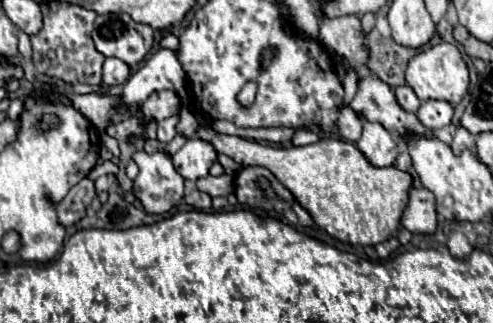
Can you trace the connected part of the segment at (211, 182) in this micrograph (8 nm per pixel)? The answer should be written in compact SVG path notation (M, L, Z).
M222 174L222 176L206 176L204 180L196 180L196 188L202 192L208 192L212 198L214 196L228 196L234 190L232 176Z

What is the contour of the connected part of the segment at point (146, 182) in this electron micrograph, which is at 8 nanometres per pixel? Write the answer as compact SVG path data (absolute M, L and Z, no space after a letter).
M140 150L134 154L134 162L140 168L138 178L134 180L134 194L146 212L168 212L182 200L184 178L172 166L168 154L146 154L144 150Z

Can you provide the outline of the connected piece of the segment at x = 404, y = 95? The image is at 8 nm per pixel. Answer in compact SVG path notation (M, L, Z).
M398 86L398 88L394 90L394 94L396 94L398 104L400 104L406 112L414 112L414 114L418 112L420 100L418 100L418 96L414 94L412 88L408 88L408 86Z

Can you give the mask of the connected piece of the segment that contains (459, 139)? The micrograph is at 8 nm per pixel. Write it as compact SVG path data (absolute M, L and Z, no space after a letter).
M458 126L458 128L456 128L456 134L454 134L454 140L452 140L452 144L450 144L452 152L460 154L460 152L472 148L472 144L474 144L474 136L472 136L468 130L464 130L462 126Z

